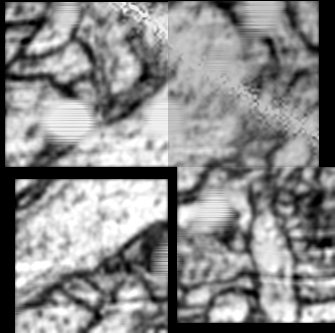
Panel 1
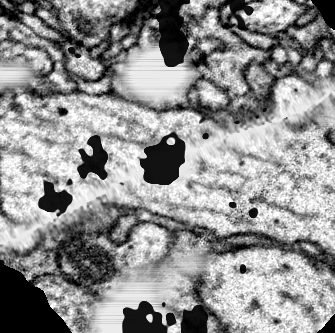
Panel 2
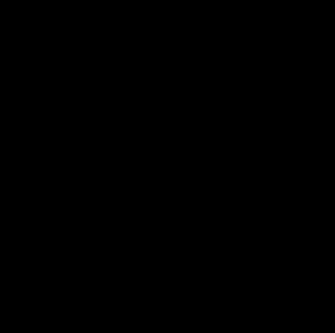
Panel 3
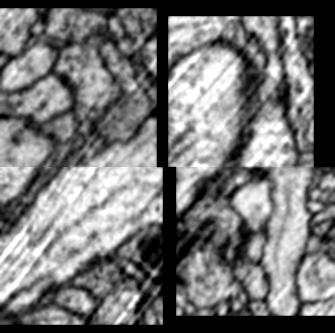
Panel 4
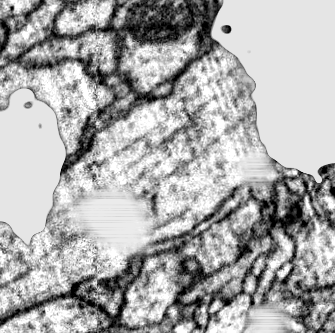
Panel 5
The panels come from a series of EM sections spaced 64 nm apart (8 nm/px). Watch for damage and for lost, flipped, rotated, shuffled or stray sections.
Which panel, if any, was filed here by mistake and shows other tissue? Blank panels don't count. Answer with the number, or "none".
none

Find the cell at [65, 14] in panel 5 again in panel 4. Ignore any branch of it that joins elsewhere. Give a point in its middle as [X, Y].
[39, 61]

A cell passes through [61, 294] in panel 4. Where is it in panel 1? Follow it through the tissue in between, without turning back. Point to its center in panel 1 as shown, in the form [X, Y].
[80, 289]

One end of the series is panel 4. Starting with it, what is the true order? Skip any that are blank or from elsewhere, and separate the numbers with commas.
4, 1, 2, 5

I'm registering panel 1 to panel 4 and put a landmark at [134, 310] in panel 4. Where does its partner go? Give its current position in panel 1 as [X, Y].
[128, 312]

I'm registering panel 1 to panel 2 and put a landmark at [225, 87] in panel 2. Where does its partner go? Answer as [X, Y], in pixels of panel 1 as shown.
[189, 229]

